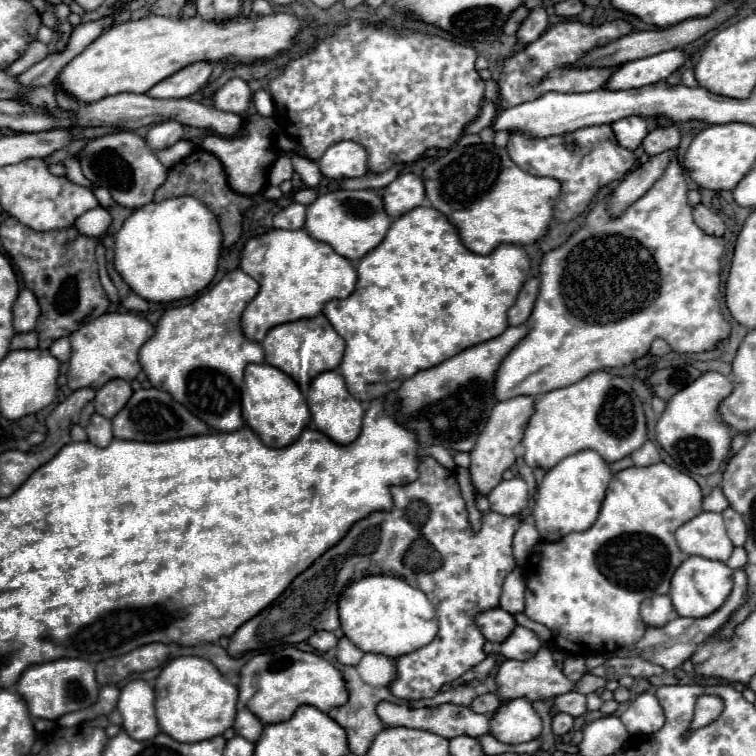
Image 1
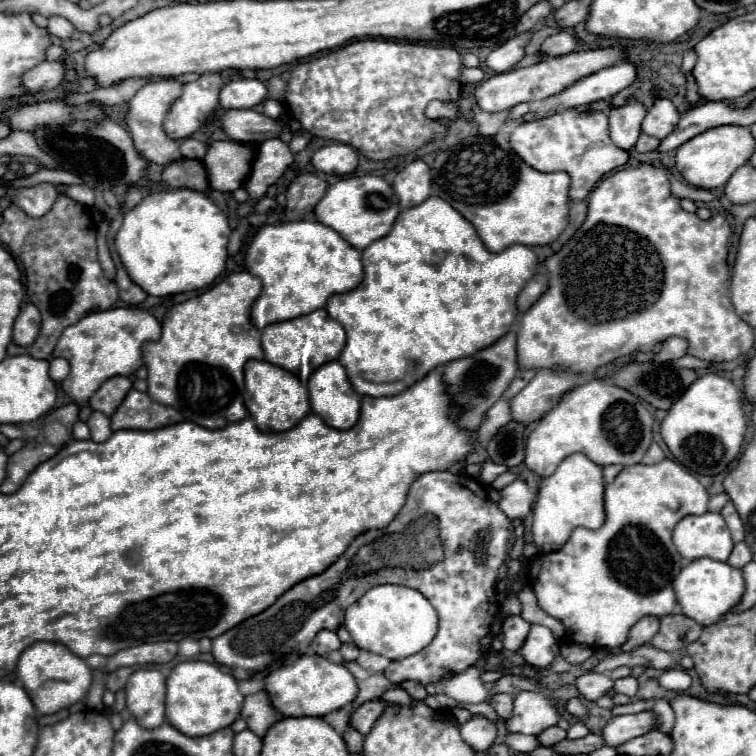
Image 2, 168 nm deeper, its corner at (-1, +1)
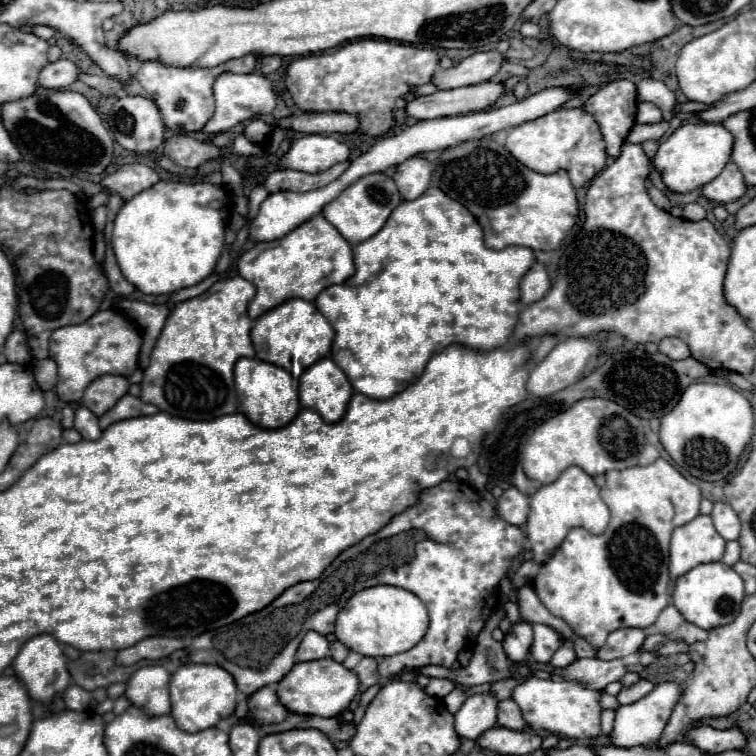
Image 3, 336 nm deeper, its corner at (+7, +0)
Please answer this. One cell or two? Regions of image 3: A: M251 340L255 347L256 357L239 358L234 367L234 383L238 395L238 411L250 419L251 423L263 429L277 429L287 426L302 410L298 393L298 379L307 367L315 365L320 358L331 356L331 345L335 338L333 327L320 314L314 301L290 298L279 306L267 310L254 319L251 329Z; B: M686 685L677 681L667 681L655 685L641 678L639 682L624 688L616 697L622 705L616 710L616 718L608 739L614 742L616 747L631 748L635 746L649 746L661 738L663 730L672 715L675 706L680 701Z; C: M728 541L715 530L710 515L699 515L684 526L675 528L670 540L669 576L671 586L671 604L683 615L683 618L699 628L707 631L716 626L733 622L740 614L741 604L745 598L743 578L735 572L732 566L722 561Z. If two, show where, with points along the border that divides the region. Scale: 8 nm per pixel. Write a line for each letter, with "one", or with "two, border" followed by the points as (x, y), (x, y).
A: two, border (256, 357), (282, 366), (297, 379)
B: two, border (656, 686), (643, 697), (622, 705)
C: two, border (721, 561), (699, 563), (683, 573), (672, 585)

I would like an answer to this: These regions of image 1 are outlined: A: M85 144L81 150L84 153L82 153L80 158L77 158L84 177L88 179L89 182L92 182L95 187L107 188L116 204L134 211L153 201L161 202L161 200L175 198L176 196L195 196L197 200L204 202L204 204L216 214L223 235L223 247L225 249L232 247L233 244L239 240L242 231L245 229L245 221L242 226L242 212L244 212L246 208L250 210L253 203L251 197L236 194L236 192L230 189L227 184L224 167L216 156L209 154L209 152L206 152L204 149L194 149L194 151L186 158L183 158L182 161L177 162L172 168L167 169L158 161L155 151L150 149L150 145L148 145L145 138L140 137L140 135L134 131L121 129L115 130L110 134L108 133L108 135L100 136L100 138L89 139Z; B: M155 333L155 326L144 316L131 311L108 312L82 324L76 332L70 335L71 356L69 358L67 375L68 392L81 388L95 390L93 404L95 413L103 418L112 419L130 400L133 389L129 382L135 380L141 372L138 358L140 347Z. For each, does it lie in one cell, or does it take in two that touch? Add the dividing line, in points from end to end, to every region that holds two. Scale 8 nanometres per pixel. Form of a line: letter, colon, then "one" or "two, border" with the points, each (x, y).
A: two, border (168, 169), (164, 181), (153, 194), (153, 200)
B: two, border (128, 382), (121, 378), (109, 379), (95, 390)

